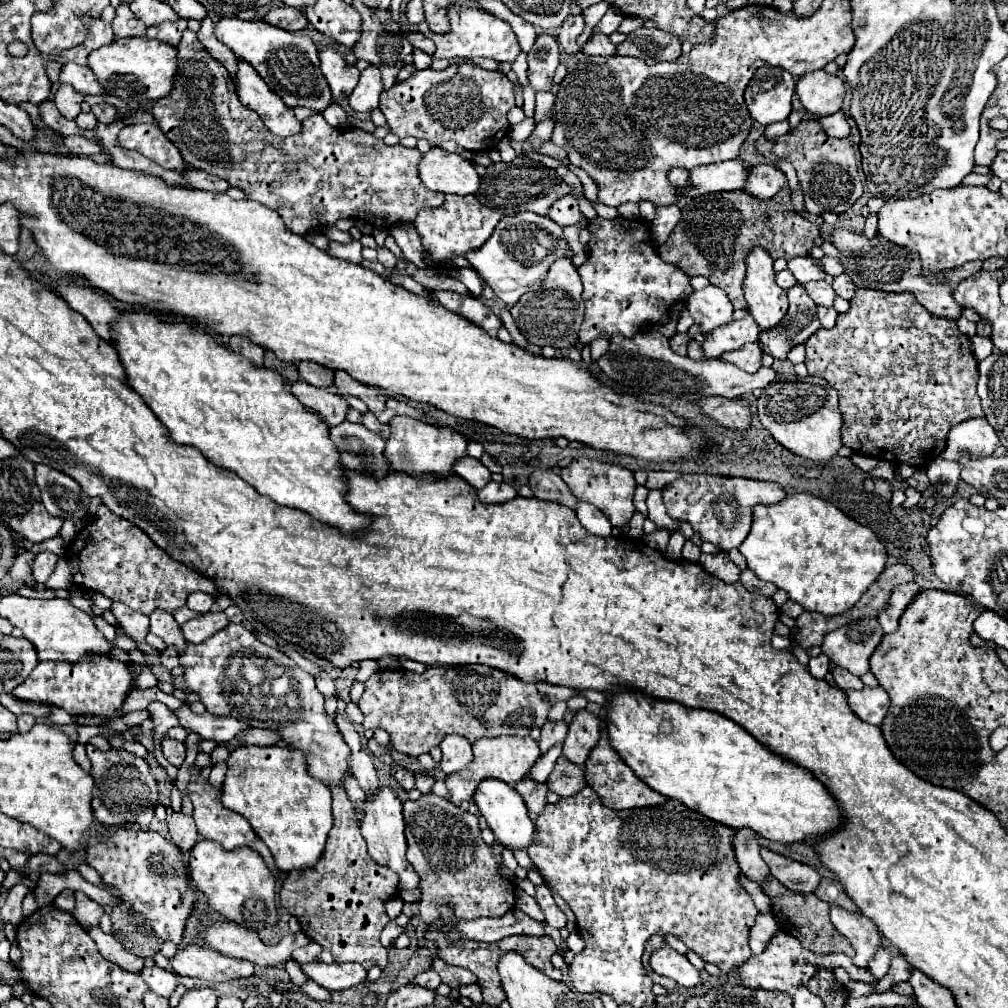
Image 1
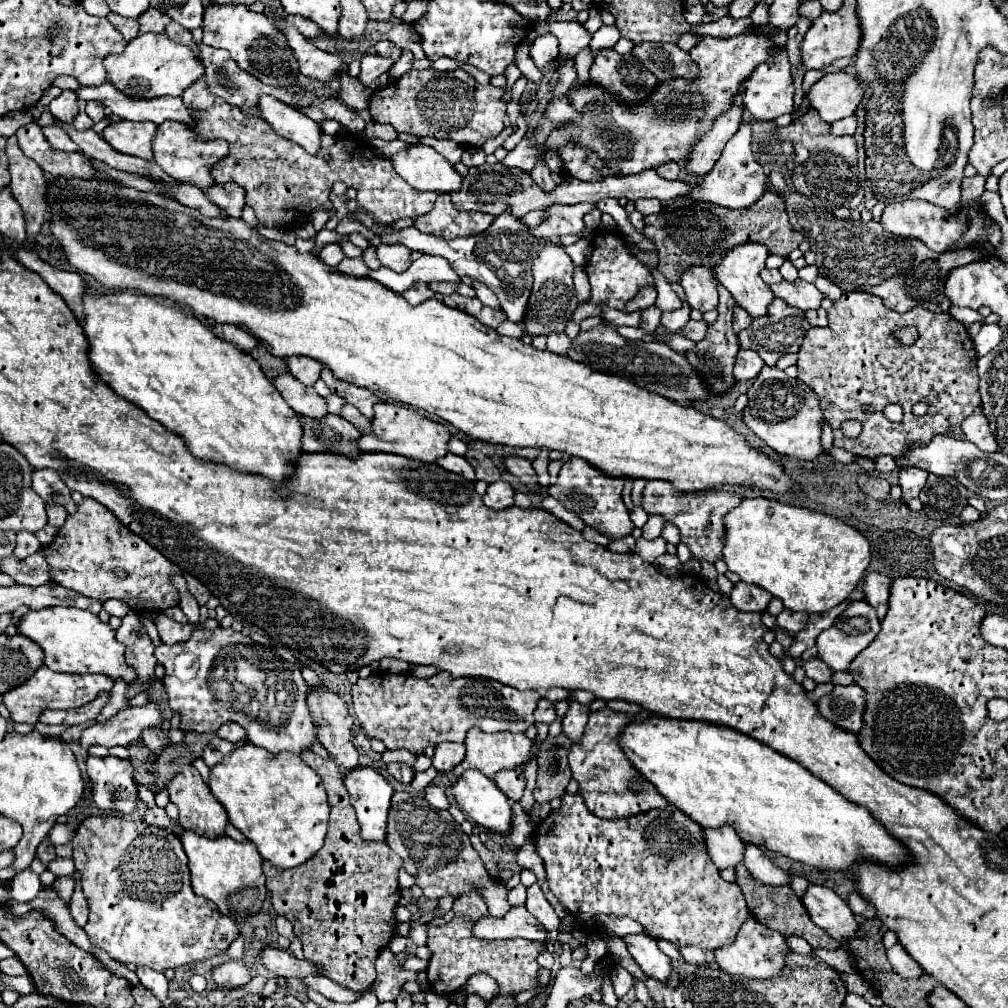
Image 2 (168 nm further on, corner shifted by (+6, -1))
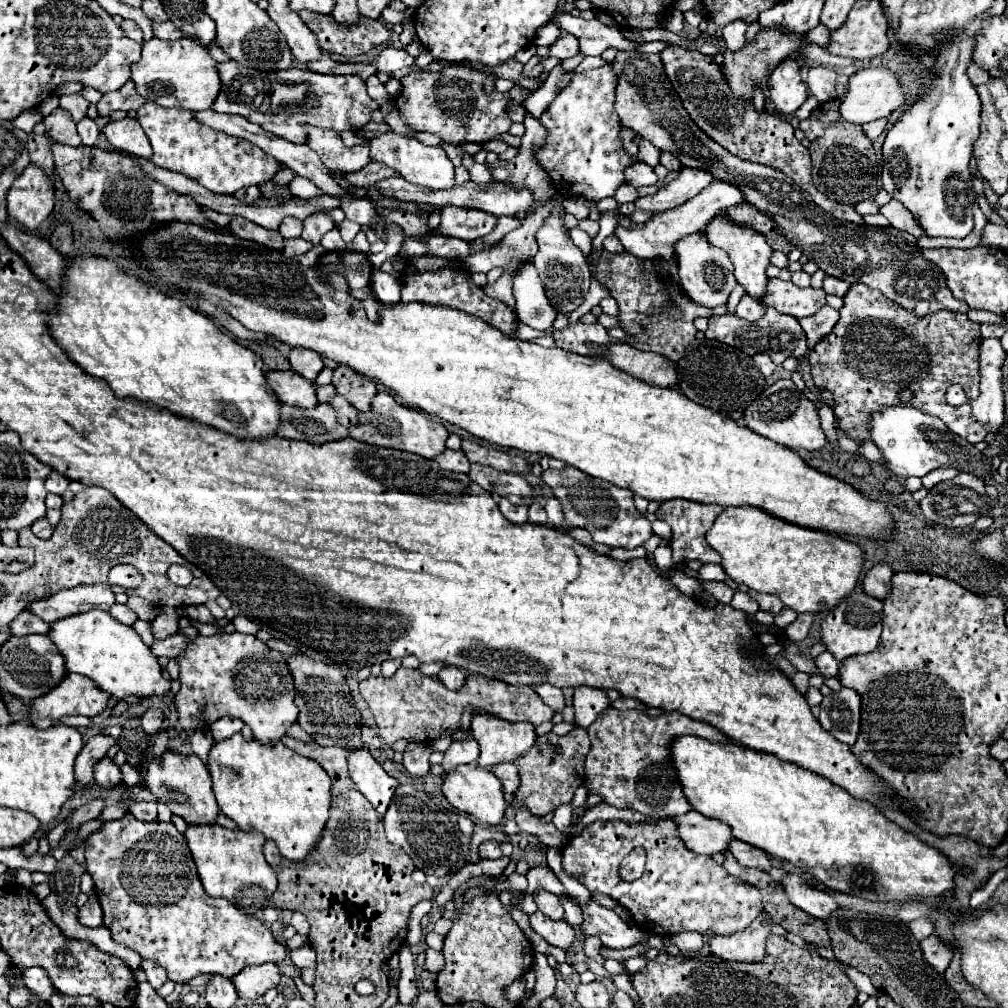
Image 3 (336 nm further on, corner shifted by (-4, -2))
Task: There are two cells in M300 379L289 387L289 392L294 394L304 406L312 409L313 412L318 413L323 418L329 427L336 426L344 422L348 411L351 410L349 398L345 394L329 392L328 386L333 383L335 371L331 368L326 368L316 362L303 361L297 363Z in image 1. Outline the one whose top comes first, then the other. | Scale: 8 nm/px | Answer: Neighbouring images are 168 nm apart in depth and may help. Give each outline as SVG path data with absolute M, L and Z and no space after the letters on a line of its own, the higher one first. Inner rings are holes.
M303 361L297 363L300 379L315 388L328 389L333 383L335 371L316 362Z
M302 379L297 380L288 389L304 406L318 413L329 427L347 420L346 415L351 407L349 398L345 394L332 393L324 388L315 388Z

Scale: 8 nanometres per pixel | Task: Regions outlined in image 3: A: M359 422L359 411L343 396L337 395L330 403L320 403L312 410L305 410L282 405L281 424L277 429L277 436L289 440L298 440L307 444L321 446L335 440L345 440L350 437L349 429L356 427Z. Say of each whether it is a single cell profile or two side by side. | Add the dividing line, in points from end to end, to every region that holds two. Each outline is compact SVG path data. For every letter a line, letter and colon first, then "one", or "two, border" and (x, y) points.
A: two, border (330, 403), (335, 410), (337, 419), (348, 429)

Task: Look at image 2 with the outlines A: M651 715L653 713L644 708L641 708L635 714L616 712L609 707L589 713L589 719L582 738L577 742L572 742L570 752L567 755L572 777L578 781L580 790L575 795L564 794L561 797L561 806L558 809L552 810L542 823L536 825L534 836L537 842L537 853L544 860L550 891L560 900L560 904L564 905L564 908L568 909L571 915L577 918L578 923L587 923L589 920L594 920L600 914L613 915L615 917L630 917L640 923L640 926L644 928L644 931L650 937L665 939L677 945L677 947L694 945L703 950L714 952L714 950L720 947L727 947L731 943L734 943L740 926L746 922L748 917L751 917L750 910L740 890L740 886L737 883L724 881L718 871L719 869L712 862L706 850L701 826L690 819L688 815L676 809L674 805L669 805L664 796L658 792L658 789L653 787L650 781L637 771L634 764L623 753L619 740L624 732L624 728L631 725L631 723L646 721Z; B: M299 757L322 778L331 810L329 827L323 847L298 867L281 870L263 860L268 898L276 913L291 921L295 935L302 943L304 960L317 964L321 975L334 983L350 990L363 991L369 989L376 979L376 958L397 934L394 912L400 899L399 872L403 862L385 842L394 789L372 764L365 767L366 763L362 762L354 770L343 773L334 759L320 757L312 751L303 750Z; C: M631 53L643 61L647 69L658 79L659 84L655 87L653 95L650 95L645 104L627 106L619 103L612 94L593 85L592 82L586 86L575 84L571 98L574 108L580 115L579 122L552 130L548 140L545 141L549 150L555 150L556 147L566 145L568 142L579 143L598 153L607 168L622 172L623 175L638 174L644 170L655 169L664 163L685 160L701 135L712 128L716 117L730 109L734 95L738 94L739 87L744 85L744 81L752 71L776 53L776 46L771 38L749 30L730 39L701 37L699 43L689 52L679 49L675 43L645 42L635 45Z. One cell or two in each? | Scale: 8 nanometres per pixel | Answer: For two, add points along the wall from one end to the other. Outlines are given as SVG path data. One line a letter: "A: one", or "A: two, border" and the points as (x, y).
A: two, border (577, 793), (585, 806), (602, 818), (626, 817), (654, 808), (663, 808), (668, 805)
B: two, border (344, 773), (342, 780), (349, 802), (356, 815), (360, 835), (367, 840), (384, 842)
C: two, border (689, 51), (689, 55), (697, 65), (698, 74), (692, 79), (677, 77), (659, 82)

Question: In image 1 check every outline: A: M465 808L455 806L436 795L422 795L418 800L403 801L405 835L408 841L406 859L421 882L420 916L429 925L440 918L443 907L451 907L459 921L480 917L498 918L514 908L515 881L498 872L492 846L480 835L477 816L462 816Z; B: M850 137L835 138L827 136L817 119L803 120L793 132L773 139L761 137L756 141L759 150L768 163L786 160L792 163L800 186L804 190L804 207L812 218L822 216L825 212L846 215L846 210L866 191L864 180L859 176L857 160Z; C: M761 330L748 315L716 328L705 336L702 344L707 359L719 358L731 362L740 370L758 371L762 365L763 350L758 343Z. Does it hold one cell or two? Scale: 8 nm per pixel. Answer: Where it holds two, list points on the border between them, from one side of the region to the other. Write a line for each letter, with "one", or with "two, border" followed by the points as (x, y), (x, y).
A: one
B: one
C: two, border (757, 342), (748, 342), (738, 349), (723, 351), (718, 356)

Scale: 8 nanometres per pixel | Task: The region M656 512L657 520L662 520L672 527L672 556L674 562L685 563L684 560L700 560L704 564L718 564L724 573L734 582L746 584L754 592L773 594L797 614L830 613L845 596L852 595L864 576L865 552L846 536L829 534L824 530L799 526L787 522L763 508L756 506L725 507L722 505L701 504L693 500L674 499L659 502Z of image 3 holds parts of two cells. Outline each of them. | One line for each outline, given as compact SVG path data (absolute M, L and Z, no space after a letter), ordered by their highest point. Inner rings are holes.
M674 499L659 503L660 507L656 512L657 520L667 522L672 527L670 546L672 546L672 552L674 552L672 554L674 562L682 562L684 564L684 560L700 560L704 564L722 565L722 557L720 557L719 552L710 547L706 541L706 535L708 530L712 528L716 517L723 510L726 510L725 506L701 504L700 502L685 499Z
M756 506L726 507L708 530L706 541L722 557L722 569L734 582L746 584L754 592L773 594L797 614L830 613L845 596L852 595L864 576L865 552L846 536L787 522Z

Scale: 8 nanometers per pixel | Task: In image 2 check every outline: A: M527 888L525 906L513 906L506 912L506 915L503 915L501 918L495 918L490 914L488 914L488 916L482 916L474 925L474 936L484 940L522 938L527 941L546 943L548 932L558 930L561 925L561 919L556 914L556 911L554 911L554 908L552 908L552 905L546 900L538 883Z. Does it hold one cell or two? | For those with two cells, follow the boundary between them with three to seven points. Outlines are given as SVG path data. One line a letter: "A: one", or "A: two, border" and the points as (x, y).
A: two, border (525, 906), (536, 919), (548, 931)

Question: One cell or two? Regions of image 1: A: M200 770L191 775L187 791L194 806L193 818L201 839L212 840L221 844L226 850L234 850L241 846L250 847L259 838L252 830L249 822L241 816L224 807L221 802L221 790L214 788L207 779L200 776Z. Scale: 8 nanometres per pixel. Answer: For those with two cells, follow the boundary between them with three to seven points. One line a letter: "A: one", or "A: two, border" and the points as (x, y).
A: one

